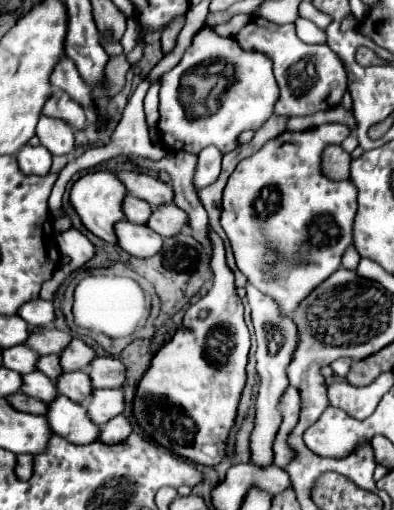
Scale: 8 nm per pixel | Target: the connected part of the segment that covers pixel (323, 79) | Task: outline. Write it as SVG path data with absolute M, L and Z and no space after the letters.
M263 18L251 20L237 36L235 40L241 44L241 48L253 48L255 52L261 52L271 58L273 62L273 74L279 84L281 96L275 104L277 116L311 116L315 112L327 110L337 106L345 94L345 70L337 54L325 44L305 44L295 34L295 24L273 24Z

